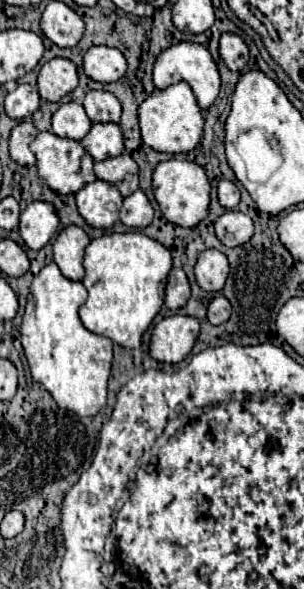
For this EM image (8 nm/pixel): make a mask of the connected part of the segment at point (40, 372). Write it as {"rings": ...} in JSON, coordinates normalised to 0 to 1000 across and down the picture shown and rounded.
{"rings":[[[181,445],[155,448],[102,482],[102,496],[89,503],[89,520],[69,547],[69,584],[95,615],[102,642],[135,652],[188,689],[247,699],[260,706],[313,706],[352,683],[352,645],[365,635],[365,611],[372,611],[372,581],[352,570],[326,570],[293,564],[266,540],[260,523],[286,509],[286,492],[266,479],[220,475]]]}

